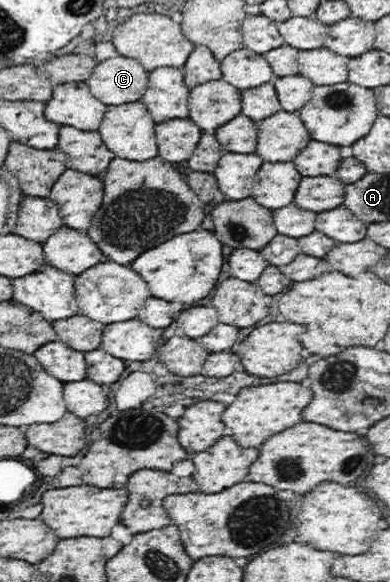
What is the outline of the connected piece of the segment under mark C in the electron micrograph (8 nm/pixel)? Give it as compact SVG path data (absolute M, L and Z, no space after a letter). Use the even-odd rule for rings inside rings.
M118 55L98 63L85 84L100 102L118 106L140 101L148 81L149 72L138 60Z

